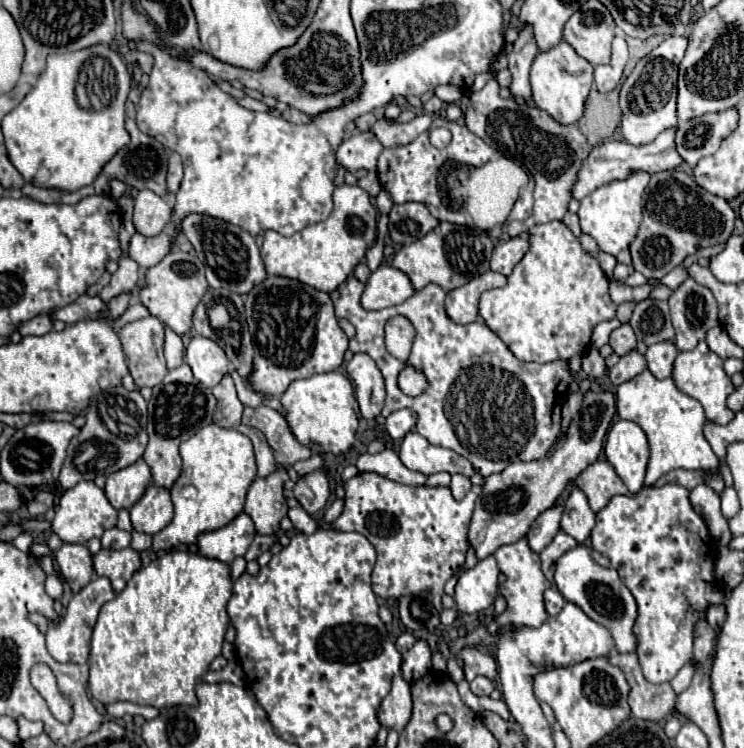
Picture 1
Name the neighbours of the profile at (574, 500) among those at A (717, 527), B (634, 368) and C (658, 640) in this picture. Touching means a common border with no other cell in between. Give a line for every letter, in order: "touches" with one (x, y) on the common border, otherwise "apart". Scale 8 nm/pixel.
A: apart
B: apart
C: touches (592, 528)

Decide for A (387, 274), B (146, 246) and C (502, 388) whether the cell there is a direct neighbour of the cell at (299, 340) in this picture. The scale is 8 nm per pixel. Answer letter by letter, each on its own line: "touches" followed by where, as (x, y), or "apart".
A: apart
B: apart
C: touches (333, 307)

